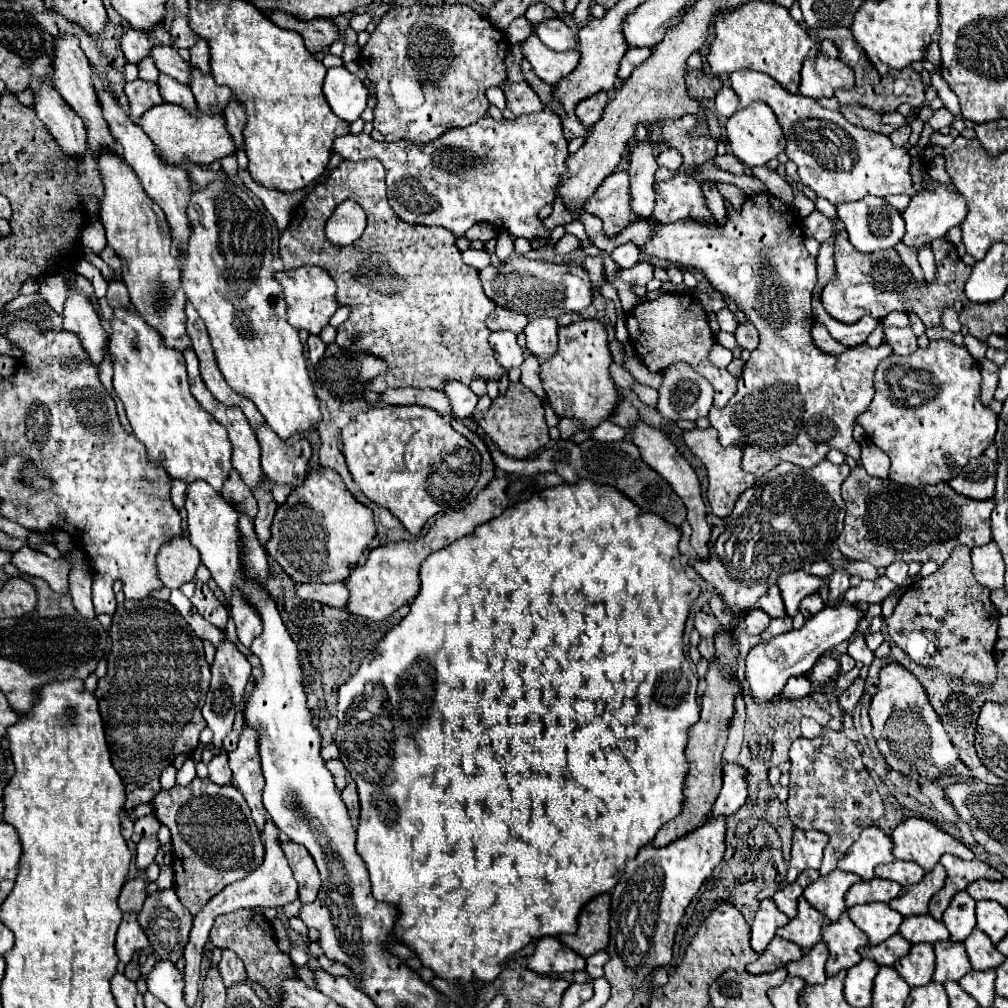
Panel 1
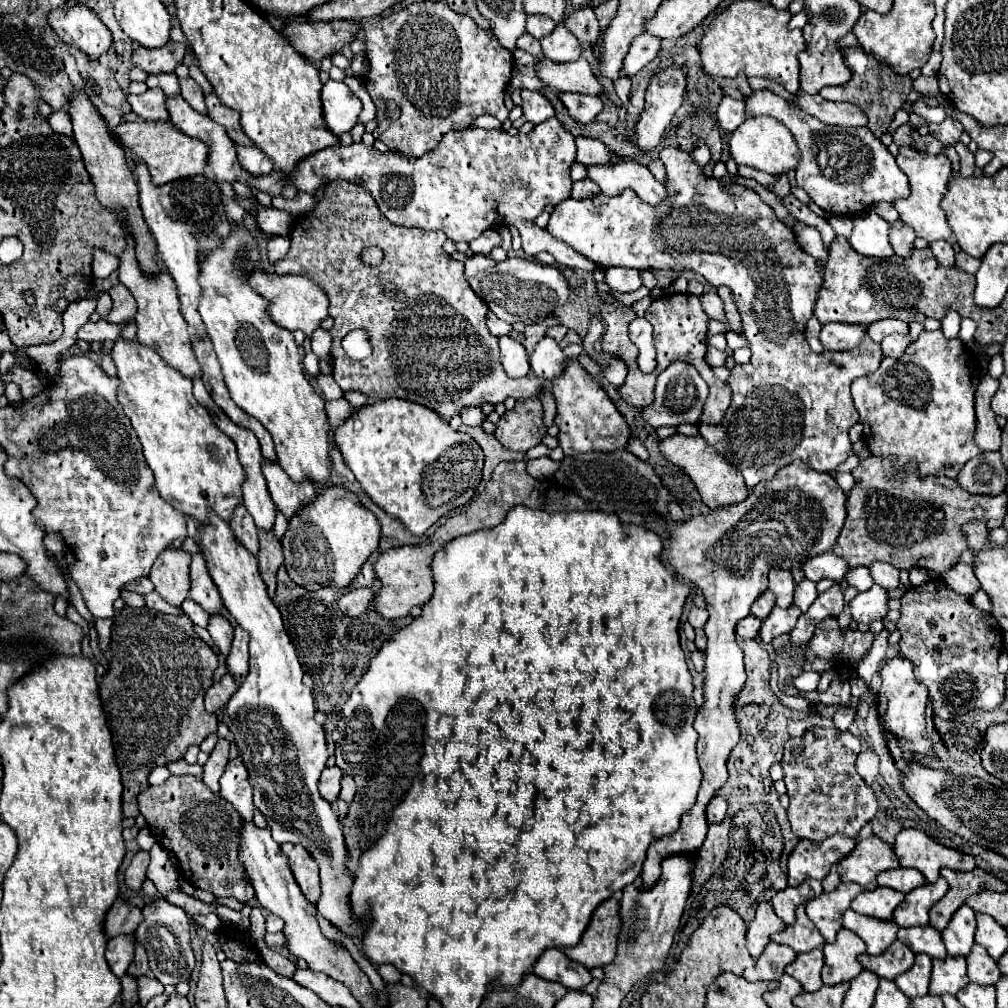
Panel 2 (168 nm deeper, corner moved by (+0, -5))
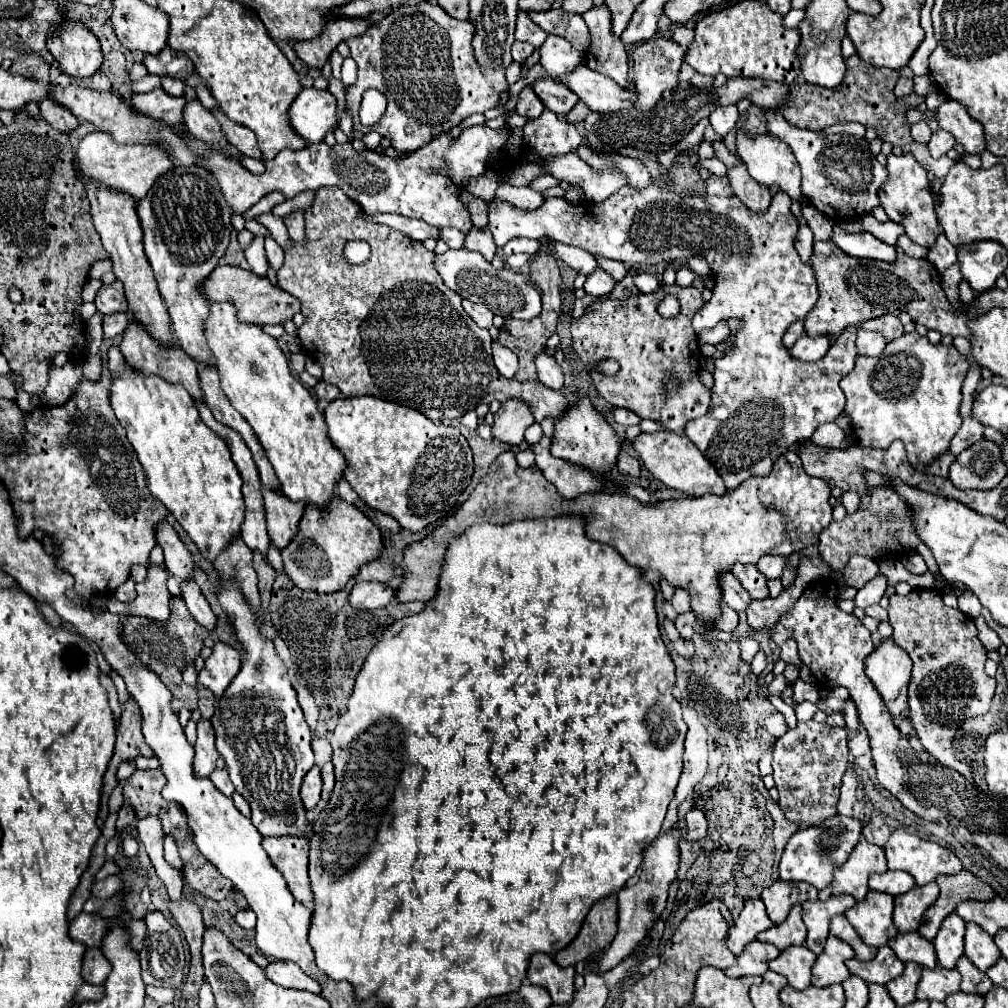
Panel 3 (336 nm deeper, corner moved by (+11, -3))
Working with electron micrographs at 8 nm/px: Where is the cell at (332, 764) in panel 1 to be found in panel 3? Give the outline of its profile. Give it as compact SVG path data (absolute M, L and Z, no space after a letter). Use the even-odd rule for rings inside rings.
M311 767L311 771L303 777L301 783L301 801L305 805L305 809L315 809L317 803L321 799L321 771L319 767Z

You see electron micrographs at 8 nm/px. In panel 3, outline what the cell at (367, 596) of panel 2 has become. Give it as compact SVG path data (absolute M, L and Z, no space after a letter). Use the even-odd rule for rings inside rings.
M357 583L349 595L349 605L357 609L377 609L387 607L395 597L393 587L385 583Z

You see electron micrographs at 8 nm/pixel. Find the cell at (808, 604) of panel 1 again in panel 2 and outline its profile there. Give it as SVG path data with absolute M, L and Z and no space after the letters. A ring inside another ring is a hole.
M804 579L802 583L796 585L794 605L798 605L802 611L808 611L808 607L814 603L816 597L818 597L818 593L816 593L816 585L814 585L810 579Z

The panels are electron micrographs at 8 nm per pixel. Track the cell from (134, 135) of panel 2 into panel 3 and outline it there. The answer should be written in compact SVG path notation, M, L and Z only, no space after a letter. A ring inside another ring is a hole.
M93 131L79 141L75 161L77 173L81 177L101 183L109 189L127 193L129 197L133 197L133 201L141 201L155 183L155 179L173 167L171 157L157 145L119 145L113 141L113 137L109 137L109 133L103 131Z

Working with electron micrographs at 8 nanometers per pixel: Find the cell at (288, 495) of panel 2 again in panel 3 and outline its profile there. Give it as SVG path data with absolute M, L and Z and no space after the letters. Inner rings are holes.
M263 489L263 499L271 545L285 549L285 545L289 545L289 541L297 535L297 525L303 517L305 503L293 503L285 495L269 489Z

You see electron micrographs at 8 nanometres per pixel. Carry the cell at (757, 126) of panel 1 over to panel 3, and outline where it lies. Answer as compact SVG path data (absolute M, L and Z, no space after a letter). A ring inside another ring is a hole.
M737 131L737 153L739 157L745 161L747 169L749 169L749 175L759 183L759 185L765 185L765 187L771 187L775 185L779 191L787 193L793 201L801 201L803 199L803 193L801 193L801 171L799 171L799 165L791 153L791 149L777 137L773 135L747 135L743 131Z

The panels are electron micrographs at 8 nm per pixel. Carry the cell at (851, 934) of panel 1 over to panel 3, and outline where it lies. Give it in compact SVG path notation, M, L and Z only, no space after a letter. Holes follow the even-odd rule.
M829 935L827 943L825 943L825 951L817 957L817 961L813 965L811 985L829 987L835 983L843 983L851 975L849 969L845 967L845 961L853 959L853 957L855 957L855 953L845 941L837 939L835 935Z

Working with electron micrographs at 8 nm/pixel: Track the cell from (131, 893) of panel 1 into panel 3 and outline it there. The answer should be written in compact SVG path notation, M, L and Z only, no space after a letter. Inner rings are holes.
M79 913L69 923L69 937L73 937L73 941L83 943L87 949L101 947L105 929L109 929L109 923L103 921L101 917L89 915L89 913Z

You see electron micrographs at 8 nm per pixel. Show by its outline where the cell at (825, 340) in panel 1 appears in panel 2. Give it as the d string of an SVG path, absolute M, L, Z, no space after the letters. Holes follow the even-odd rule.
M812 317L810 321L808 321L808 325L806 325L806 331L804 331L804 335L806 335L806 341L808 341L808 345L812 347L812 351L824 351L824 347L822 347L822 343L820 343L820 321L816 319L816 317Z

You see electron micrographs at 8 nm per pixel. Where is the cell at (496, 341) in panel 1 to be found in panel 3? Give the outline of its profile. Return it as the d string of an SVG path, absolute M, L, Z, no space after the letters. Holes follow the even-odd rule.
M497 341L493 343L493 361L495 361L497 371L499 371L503 377L507 377L507 379L511 379L511 377L515 375L517 367L519 367L517 355L515 355L511 349L499 345Z

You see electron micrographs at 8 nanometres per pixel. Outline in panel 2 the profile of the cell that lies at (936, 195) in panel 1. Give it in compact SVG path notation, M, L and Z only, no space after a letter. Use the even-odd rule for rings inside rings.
M900 147L896 163L908 175L910 189L912 189L908 199L894 201L902 223L912 227L916 231L916 235L926 239L928 243L938 241L938 239L948 239L952 235L952 229L948 227L946 211L940 205L944 195L948 193L948 177L952 173L952 165L950 165L948 157L946 155L928 155L924 151L916 151L912 147Z

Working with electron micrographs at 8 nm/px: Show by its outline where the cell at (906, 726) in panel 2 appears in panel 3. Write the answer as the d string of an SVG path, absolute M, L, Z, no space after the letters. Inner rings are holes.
M891 639L883 641L865 659L865 673L885 703L891 703L901 693L901 715L907 715L907 685L911 679L911 657Z

